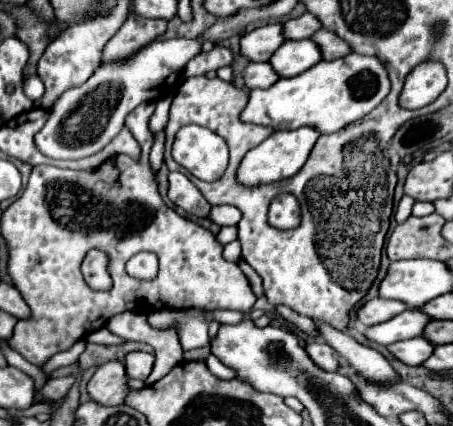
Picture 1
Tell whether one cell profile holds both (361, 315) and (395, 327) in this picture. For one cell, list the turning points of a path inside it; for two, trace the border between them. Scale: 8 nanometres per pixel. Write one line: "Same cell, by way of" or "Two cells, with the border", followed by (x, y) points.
Two cells, with the border (362, 328), (386, 322), (386, 320), (390, 320), (390, 318), (394, 318), (394, 316), (407, 310), (407, 307)

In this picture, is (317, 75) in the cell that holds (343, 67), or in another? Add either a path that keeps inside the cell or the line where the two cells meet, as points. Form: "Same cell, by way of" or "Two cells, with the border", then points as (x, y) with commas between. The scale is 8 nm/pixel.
Same cell, by way of (331, 73)

